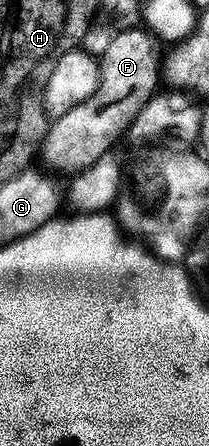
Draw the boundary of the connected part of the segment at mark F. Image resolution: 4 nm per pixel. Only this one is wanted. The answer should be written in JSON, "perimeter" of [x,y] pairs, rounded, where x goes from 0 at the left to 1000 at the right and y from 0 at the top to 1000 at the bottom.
{"perimeter":[[[670,61],[560,72],[531,85],[531,103],[512,103],[474,130],[483,164],[455,211],[230,280],[187,343],[225,374],[325,390],[407,383],[507,350],[522,330],[612,291],[617,276],[670,262],[694,231],[756,204],[761,152],[751,161],[751,117],[732,99],[737,83]]]}

